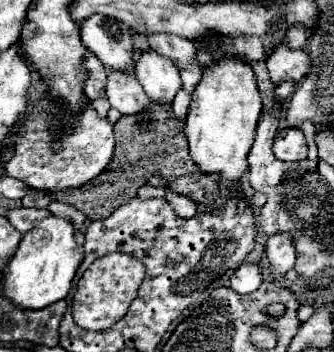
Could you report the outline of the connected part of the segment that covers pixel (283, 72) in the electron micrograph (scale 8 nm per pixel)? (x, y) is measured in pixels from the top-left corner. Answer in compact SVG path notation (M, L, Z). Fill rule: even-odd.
M278 46L266 60L270 82L274 86L280 86L282 82L294 82L298 84L310 68L308 54L304 50L290 50L286 46Z

